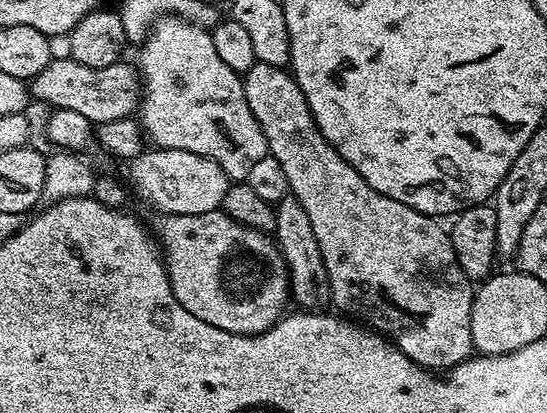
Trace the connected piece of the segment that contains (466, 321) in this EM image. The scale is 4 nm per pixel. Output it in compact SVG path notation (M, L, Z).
M255 62L244 74L242 85L244 86L244 94L248 98L248 110L252 110L252 118L256 118L256 122L266 139L269 155L272 160L274 156L279 170L282 171L283 178L286 179L287 186L290 187L287 188L289 195L294 196L300 202L300 206L304 206L304 211L307 212L308 218L312 222L312 230L316 233L316 242L320 242L320 254L324 258L324 270L328 274L330 299L333 307L338 307L339 309L335 309L339 313L369 326L373 331L385 336L389 343L395 344L408 359L419 364L421 368L449 370L469 360L474 352L472 302L474 301L476 288L472 281L466 277L464 270L460 270L460 262L456 262L456 250L452 250L449 231L445 227L441 228L438 225L441 223L435 217L420 214L420 210L412 210L412 206L404 206L404 202L396 202L396 198L388 198L384 194L372 190L372 186L368 186L368 182L364 182L364 178L360 178L358 171L322 137L316 122L310 116L310 107L300 90L300 86L294 81L293 75L286 68L277 68L276 66Z

